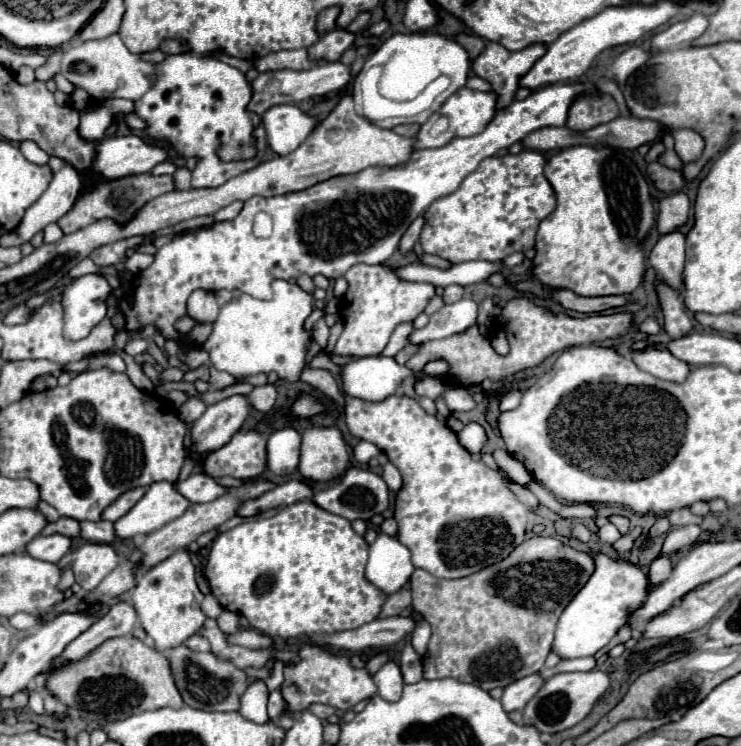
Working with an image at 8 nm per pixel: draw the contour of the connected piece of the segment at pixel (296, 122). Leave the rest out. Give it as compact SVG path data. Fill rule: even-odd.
M295 104L273 106L261 116L261 120L267 130L267 142L279 156L287 156L299 148L317 126L317 118L301 112Z

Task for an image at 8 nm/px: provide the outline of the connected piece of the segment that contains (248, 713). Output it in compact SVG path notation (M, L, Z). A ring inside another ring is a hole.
M262 680L250 683L245 696L241 698L241 708L239 712L257 724L263 724L269 720L267 716L267 688Z

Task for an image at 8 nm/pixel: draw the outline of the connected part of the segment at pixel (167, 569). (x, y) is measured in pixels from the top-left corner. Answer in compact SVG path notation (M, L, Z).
M187 550L175 552L167 560L159 562L151 570L143 572L131 590L131 602L137 610L139 622L145 632L155 640L155 648L167 652L183 644L189 636L197 634L197 630L205 622L205 614L201 612L203 594L197 588L195 580L195 566L189 558Z

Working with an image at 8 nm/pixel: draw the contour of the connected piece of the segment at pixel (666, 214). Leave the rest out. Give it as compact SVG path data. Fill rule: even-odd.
M685 192L669 194L659 202L657 228L661 234L673 232L687 222L687 216L689 216L689 198L685 196Z

